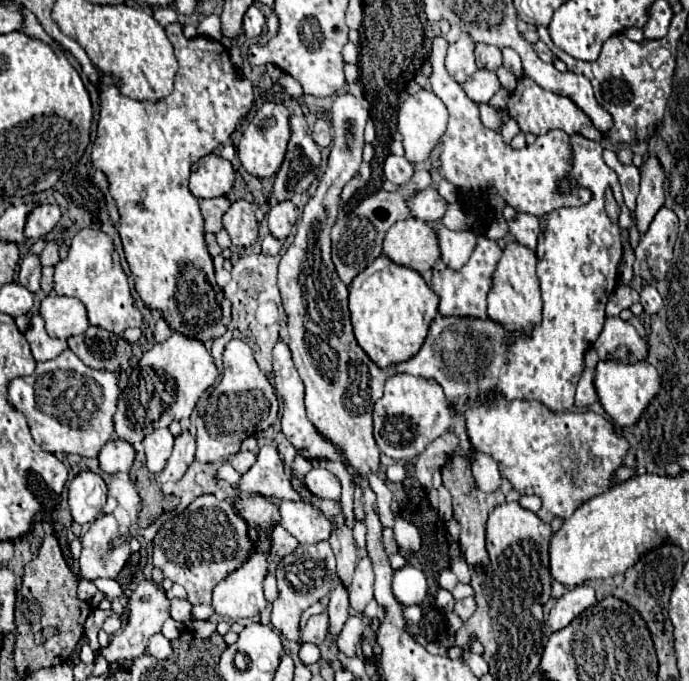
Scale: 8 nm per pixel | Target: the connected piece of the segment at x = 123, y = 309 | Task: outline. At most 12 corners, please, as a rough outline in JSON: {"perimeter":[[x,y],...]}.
{"perimeter":[[81,229],[55,265],[55,293],[95,327],[139,327],[127,275],[101,229]]}

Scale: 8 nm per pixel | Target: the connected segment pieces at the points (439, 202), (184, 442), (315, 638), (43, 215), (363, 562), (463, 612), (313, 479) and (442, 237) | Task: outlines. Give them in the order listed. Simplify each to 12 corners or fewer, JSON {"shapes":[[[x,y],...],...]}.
{"shapes":[[[435,189],[409,201],[415,219],[431,223],[443,217],[447,201]],[[175,437],[173,453],[159,481],[177,481],[195,459],[195,437]],[[327,613],[311,615],[301,641],[321,645],[327,637]],[[35,205],[25,237],[45,237],[57,225],[57,205]],[[363,555],[349,587],[349,603],[359,613],[373,599],[373,567]],[[473,597],[457,601],[455,613],[466,621],[477,607]],[[311,469],[303,483],[321,497],[339,501],[341,483],[327,469]],[[437,223],[441,259],[459,271],[476,246],[479,224],[449,231]]]}

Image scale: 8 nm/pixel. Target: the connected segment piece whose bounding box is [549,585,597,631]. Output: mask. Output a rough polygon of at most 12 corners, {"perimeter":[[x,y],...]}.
{"perimeter":[[589,585],[565,591],[549,611],[551,631],[567,627],[595,605]]}

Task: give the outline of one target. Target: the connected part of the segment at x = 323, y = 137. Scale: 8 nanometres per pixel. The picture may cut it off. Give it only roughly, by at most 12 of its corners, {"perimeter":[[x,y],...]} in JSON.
{"perimeter":[[323,119],[315,121],[313,141],[331,145],[331,129]]}

